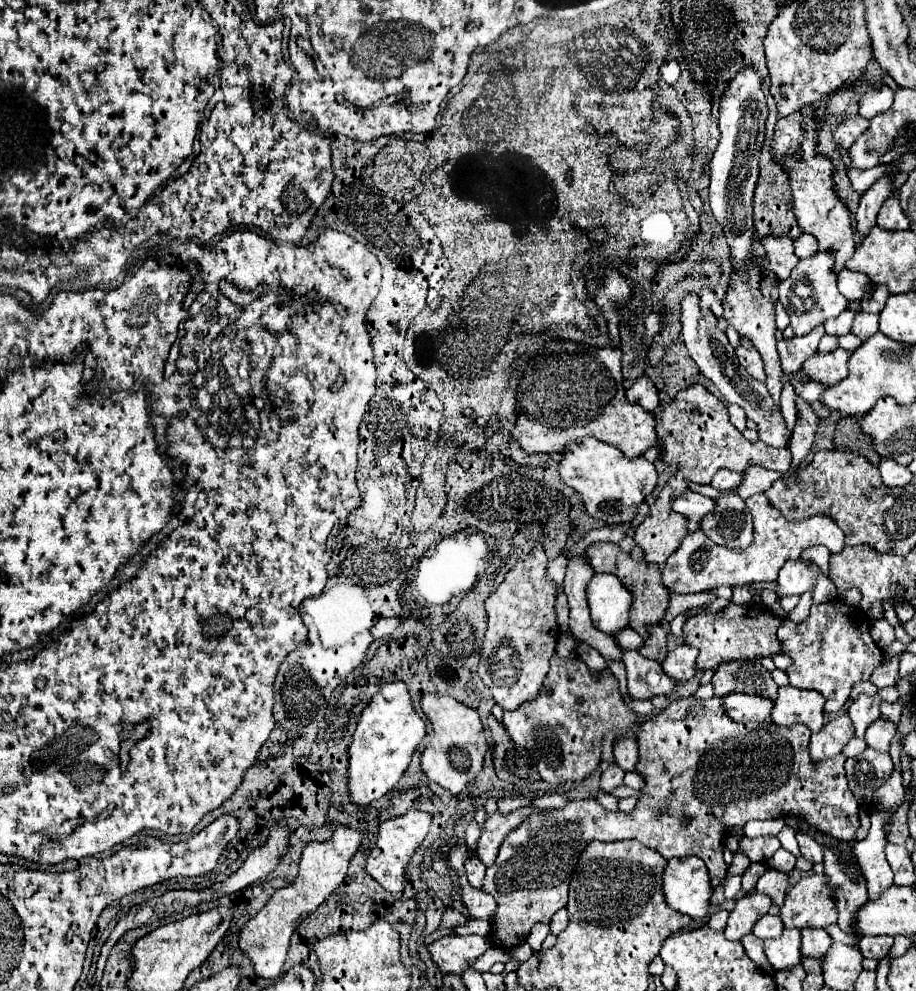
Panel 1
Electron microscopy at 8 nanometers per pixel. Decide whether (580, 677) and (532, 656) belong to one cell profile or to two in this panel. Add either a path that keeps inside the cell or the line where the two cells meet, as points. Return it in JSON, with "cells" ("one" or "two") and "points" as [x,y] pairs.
{"cells":"two","points":[[505,711],[518,709],[522,704],[536,699],[548,675],[553,655],[555,655]]}

